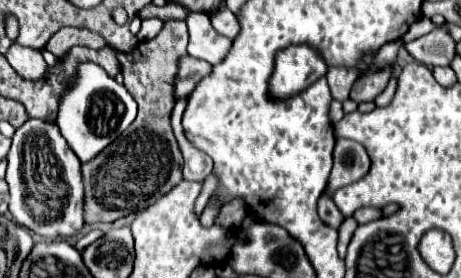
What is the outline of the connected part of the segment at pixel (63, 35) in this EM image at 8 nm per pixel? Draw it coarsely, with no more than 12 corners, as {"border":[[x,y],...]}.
{"border":[[62,28],[46,45],[57,59],[74,46],[100,50],[106,42],[80,28]]}

